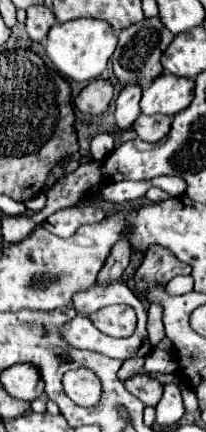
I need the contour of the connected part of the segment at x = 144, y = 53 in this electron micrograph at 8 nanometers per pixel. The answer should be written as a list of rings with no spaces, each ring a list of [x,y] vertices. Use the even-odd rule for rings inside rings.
[[[149,17],[149,19],[143,19],[141,23],[135,23],[135,25],[123,29],[119,33],[119,45],[117,45],[115,53],[111,55],[113,73],[119,79],[119,83],[121,85],[141,83],[143,87],[153,83],[163,73],[161,55],[171,41],[173,41],[173,33],[159,21],[159,17]]]

